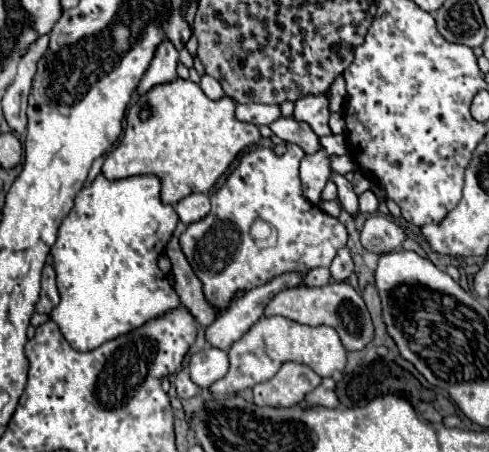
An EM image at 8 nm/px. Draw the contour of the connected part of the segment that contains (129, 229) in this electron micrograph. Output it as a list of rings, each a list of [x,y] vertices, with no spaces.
[[[96,175],[92,185],[84,187],[74,201],[72,211],[64,217],[58,239],[50,249],[52,265],[56,271],[56,283],[60,291],[60,303],[50,313],[58,323],[64,339],[78,351],[92,351],[102,343],[144,325],[152,317],[160,317],[166,311],[180,305],[180,299],[166,275],[158,269],[158,257],[166,241],[178,223],[178,215],[172,205],[160,201],[160,179],[156,175],[136,175],[126,179],[106,179]]]

